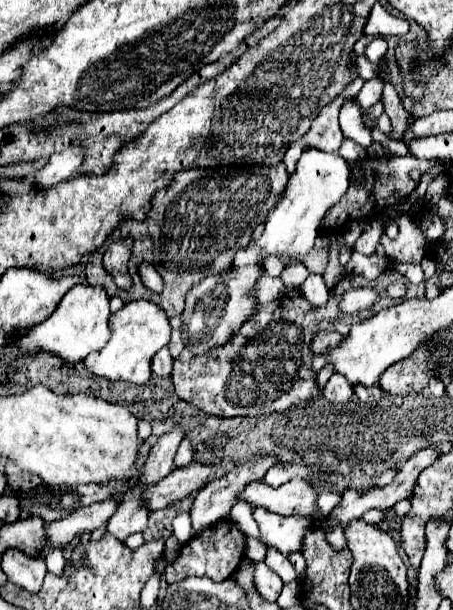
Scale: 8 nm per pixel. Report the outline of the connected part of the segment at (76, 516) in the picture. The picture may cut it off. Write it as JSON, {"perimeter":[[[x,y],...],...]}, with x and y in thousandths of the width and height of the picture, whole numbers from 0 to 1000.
{"perimeter":[[[241,816],[227,823],[210,823],[201,830],[183,830],[139,852],[108,856],[104,859],[104,895],[139,898],[161,882],[201,875],[205,869],[232,862],[236,852],[254,843],[263,826],[267,823],[245,823],[245,816]]]}

